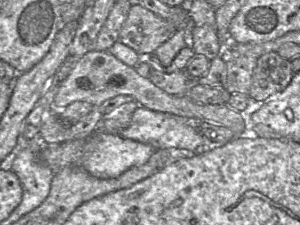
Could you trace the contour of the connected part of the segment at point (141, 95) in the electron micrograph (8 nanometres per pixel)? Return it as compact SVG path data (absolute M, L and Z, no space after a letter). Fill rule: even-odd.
M90 51L75 63L55 96L54 108L64 109L76 101L86 101L93 107L99 107L105 101L119 95L132 96L139 106L153 111L174 114L194 122L210 121L231 129L236 135L247 134L246 124L241 113L228 104L204 105L196 103L186 96L171 95L141 76L135 67L126 65L108 51Z

